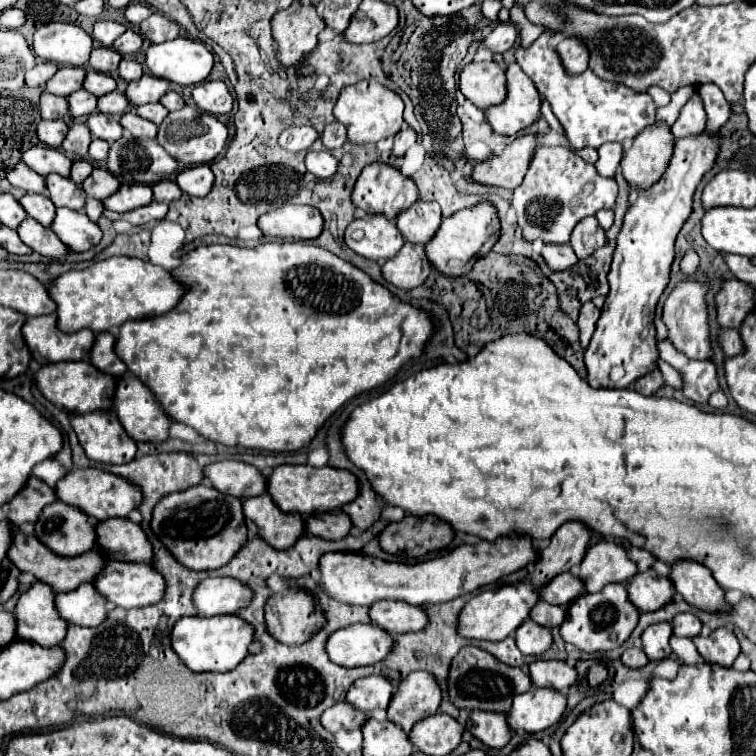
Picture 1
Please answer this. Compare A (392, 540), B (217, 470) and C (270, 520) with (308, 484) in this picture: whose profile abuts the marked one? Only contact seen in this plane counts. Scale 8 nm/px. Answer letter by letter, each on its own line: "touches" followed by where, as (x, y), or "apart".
A: apart
B: touches (266, 485)
C: touches (280, 509)

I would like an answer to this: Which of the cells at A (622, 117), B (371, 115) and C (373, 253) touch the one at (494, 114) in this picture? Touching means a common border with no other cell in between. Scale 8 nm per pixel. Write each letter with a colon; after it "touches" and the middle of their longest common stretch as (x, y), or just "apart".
A: touches (529, 77)
B: apart
C: apart

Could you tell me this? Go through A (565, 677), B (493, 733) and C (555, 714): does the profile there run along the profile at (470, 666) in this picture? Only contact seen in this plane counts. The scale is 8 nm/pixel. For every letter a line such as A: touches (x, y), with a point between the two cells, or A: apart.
A: touches (529, 676)
B: touches (489, 711)
C: touches (515, 696)

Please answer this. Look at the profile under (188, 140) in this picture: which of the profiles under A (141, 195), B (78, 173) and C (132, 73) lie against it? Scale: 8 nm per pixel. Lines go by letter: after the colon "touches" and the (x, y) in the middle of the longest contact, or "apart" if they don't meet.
A: apart
B: apart
C: apart

